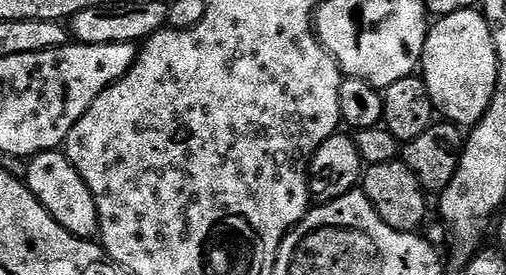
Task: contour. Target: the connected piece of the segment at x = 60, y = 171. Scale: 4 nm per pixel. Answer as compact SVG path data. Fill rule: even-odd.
M63 151L37 153L27 165L26 184L34 199L38 199L38 203L42 203L42 207L46 207L46 211L50 211L52 218L62 227L66 227L70 235L95 238L100 231L96 200L90 187L86 187L82 175L78 175L74 163L70 163L67 153Z

